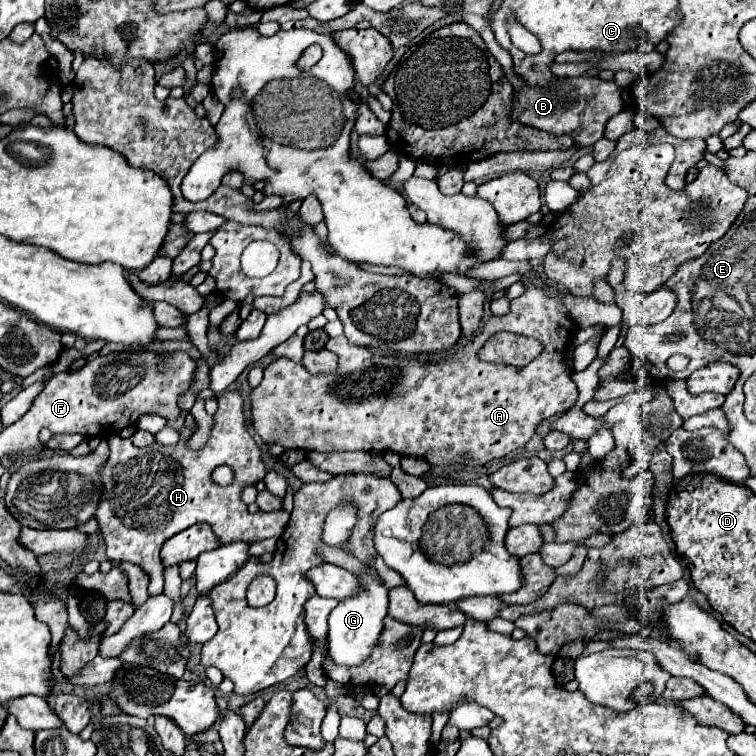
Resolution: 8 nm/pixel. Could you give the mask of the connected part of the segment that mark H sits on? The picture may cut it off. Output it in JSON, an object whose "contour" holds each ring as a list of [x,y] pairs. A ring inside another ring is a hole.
{"contour":[[[224,392],[218,398],[218,410],[212,418],[214,424],[208,442],[200,450],[188,448],[188,440],[196,432],[198,424],[192,428],[182,426],[180,442],[174,446],[152,442],[150,446],[136,448],[130,438],[122,438],[118,434],[108,438],[110,458],[100,470],[102,496],[94,518],[98,520],[100,532],[104,536],[108,560],[128,560],[142,566],[142,570],[146,570],[150,576],[150,596],[156,596],[164,590],[160,548],[180,530],[198,522],[206,522],[212,526],[222,544],[228,544],[234,540],[250,542],[278,538],[288,524],[288,512],[272,510],[250,514],[240,498],[246,486],[252,486],[266,476],[266,468],[260,460],[260,448],[244,424],[242,396],[238,392]],[[224,464],[230,466],[236,476],[228,486],[218,486],[212,482],[212,470]]]}

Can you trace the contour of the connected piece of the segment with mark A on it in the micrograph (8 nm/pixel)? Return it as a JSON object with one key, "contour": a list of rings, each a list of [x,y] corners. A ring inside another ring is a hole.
{"contour":[[[522,278],[522,282],[528,286],[526,294],[522,294],[520,298],[514,298],[512,304],[510,304],[510,312],[506,316],[490,316],[490,320],[482,326],[482,330],[462,348],[458,350],[456,354],[450,356],[450,360],[440,360],[436,364],[428,364],[428,362],[420,362],[416,358],[404,358],[404,356],[380,356],[380,354],[372,354],[368,348],[364,346],[356,346],[356,344],[350,344],[346,340],[346,336],[336,336],[336,338],[330,338],[326,342],[326,348],[332,350],[336,356],[338,356],[338,368],[334,372],[326,372],[326,374],[310,374],[306,372],[306,368],[302,368],[298,362],[290,362],[288,358],[276,358],[272,360],[266,368],[264,368],[264,380],[260,382],[258,388],[254,388],[250,392],[250,402],[252,402],[252,426],[256,430],[256,434],[264,440],[264,442],[280,442],[286,438],[286,434],[290,436],[292,444],[290,446],[296,446],[296,448],[304,448],[304,450],[318,450],[318,452],[342,452],[342,450],[362,450],[362,452],[396,452],[400,456],[418,456],[418,458],[424,458],[432,468],[434,466],[452,466],[456,462],[460,464],[466,464],[466,466],[484,466],[486,462],[490,462],[492,458],[502,458],[506,454],[510,454],[512,450],[516,448],[522,448],[534,434],[536,426],[554,416],[554,414],[562,414],[562,412],[568,412],[576,398],[578,398],[578,388],[576,384],[572,382],[572,378],[566,374],[564,370],[564,360],[566,360],[566,344],[572,344],[572,336],[576,336],[576,322],[570,318],[570,312],[564,308],[564,304],[556,298],[550,298],[546,296],[542,290],[538,290],[534,284],[530,284],[528,278]],[[500,330],[508,330],[508,332],[516,332],[516,334],[522,334],[522,336],[532,336],[536,340],[540,340],[544,344],[544,352],[538,360],[530,362],[526,368],[510,368],[510,366],[504,366],[504,364],[488,364],[488,362],[480,362],[478,360],[478,350],[482,348],[482,344],[496,332]]]}

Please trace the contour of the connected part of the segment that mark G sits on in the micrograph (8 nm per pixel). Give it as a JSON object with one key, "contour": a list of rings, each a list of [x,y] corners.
{"contour":[[[360,572],[358,582],[362,590],[354,596],[348,596],[338,602],[338,606],[330,612],[330,632],[328,632],[328,644],[330,644],[330,658],[338,666],[358,666],[362,664],[370,652],[374,650],[374,644],[382,632],[382,620],[386,618],[388,610],[388,596],[386,588],[376,580],[374,574]]]}

